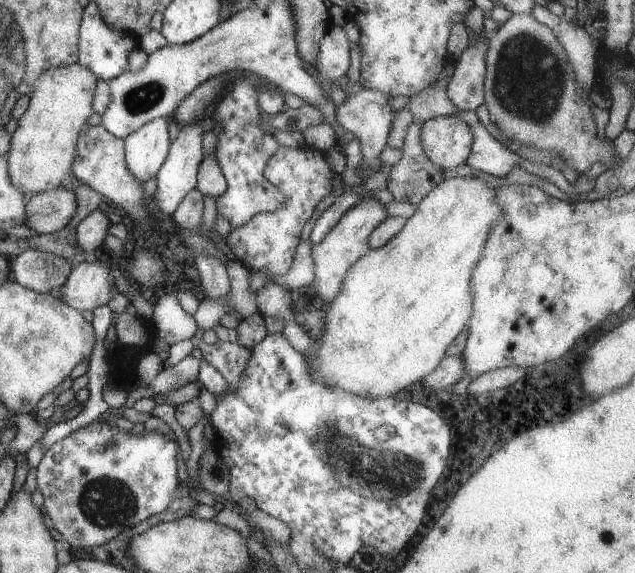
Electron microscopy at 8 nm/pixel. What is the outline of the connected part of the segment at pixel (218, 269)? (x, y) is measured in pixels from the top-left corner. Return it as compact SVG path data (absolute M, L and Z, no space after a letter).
M195 254L195 256L205 297L210 300L224 300L231 291L226 268L213 256L207 254Z

